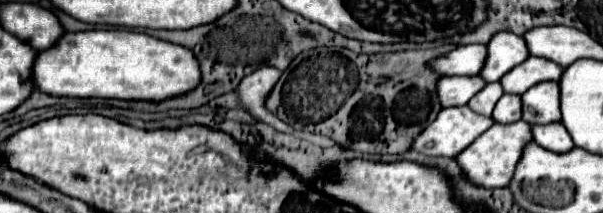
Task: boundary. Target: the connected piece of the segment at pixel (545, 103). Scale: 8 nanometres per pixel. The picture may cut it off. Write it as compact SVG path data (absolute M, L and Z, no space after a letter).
M538 82L538 86L522 94L522 120L528 124L548 124L560 120L560 88L558 82Z

